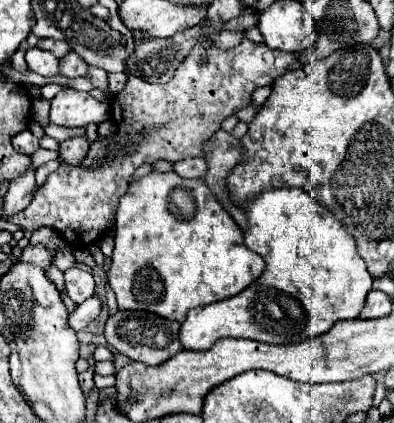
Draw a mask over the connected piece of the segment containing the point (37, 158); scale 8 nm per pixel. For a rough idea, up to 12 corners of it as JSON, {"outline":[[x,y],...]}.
{"outline":[[38,149],[32,155],[32,165],[40,167],[42,163],[57,159],[57,151]]}

